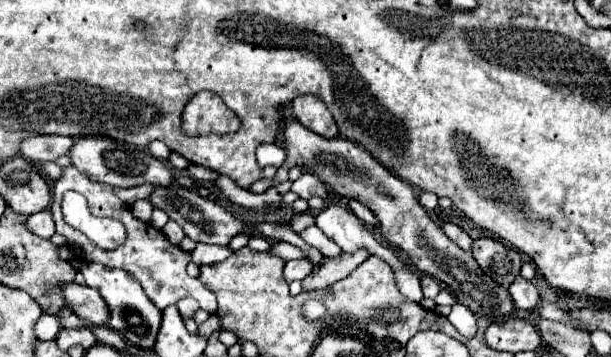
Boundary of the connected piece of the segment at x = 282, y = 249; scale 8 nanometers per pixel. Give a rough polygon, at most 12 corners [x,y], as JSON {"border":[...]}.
{"border":[[273,243],[271,251],[277,257],[307,259],[299,247],[291,243]]}

